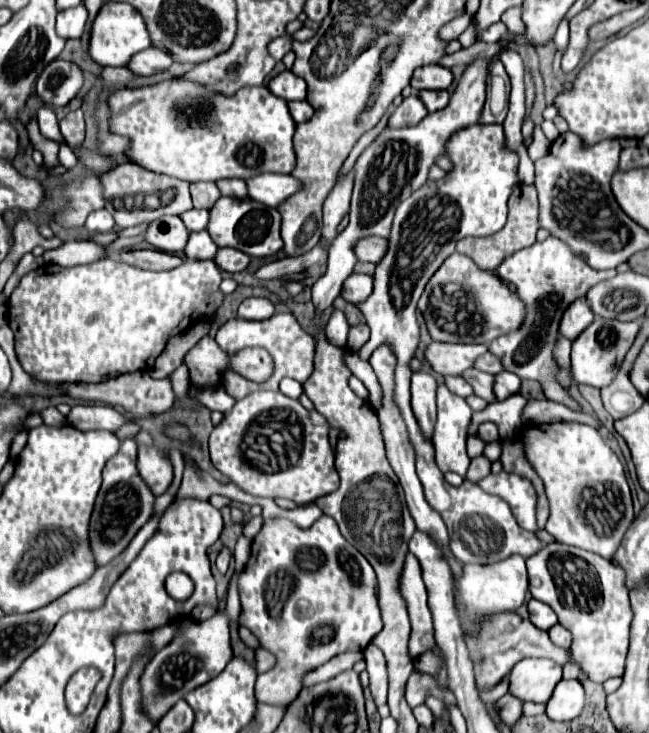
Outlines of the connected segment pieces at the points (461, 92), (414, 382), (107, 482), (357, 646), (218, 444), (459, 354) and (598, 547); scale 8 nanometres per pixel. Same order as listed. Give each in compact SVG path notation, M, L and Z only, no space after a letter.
M477 58L465 68L455 92L451 94L447 108L427 114L417 126L399 128L399 130L385 128L377 136L377 140L367 150L361 152L361 156L355 162L355 188L353 188L353 198L351 198L349 224L339 234L339 238L333 240L329 248L327 272L311 288L313 306L317 312L323 312L325 308L333 304L333 300L341 292L345 278L353 272L353 266L357 264L357 258L353 254L355 242L365 236L387 238L397 204L403 198L411 196L413 190L425 184L429 168L435 164L435 158L439 154L445 154L445 142L451 138L451 134L457 132L459 128L477 124L479 112L485 102L485 84L489 76L489 62L491 58Z
M413 372L413 376L411 376L411 408L413 408L413 414L419 424L421 434L429 440L433 438L435 416L437 416L435 390L437 390L437 382L431 374Z
M125 438L121 442L119 452L107 462L103 470L103 486L95 500L89 522L89 542L97 568L109 564L115 556L119 556L127 548L131 536L135 536L135 532L139 532L139 528L151 518L153 502L155 496L147 488L147 484L143 484L135 468L135 440Z
M321 516L309 528L299 528L295 522L285 518L263 520L259 534L253 538L251 560L239 574L237 586L241 598L239 626L249 628L257 636L261 648L269 650L277 660L271 670L257 676L257 702L287 706L301 692L305 674L329 662L337 654L365 650L383 628L375 596L375 570L363 554L341 536L335 520L329 516Z
M259 390L235 402L209 438L211 462L231 482L253 496L289 498L297 504L311 504L317 498L331 494L339 488L339 474L333 466L333 450L329 444L329 422L317 410L305 410L299 400L287 398L281 392Z
M431 342L425 348L425 360L437 374L459 376L463 370L471 368L475 358L485 354L485 344L447 344L447 342Z
M577 422L525 426L519 438L523 440L527 462L543 480L549 500L545 530L561 544L611 558L633 518L631 490L615 452L595 428Z

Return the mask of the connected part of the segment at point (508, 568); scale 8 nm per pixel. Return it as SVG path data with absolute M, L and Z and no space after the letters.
M509 556L495 564L467 564L465 574L459 578L459 596L457 600L467 606L469 616L465 618L467 630L475 632L473 618L477 614L491 614L491 612L509 612L517 610L525 602L527 592L527 568L523 556Z

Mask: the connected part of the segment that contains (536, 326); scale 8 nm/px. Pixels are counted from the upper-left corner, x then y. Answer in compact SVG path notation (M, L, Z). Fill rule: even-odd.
M547 238L543 242L535 242L529 248L523 248L509 256L499 268L497 274L515 286L517 294L521 300L527 304L527 318L523 326L511 334L499 336L491 346L489 352L497 356L503 364L503 370L513 372L521 380L537 380L543 384L545 398L565 404L567 408L581 412L581 404L569 396L555 380L555 362L553 362L553 346L557 342L557 332L559 332L559 322L563 316L563 310L577 298L585 296L591 286L597 282L603 282L607 278L613 278L617 272L615 270L605 270L597 272L591 270L591 266L581 260L581 256L573 254L561 240Z

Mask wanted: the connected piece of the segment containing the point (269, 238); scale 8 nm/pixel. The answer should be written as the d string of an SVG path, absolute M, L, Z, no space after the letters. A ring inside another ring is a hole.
M221 196L213 204L213 208L209 210L207 232L213 238L213 242L217 246L237 248L249 256L265 258L265 256L273 256L275 252L279 252L283 248L283 240L281 240L279 230L281 230L281 214L277 212L277 208L259 204L251 198Z

